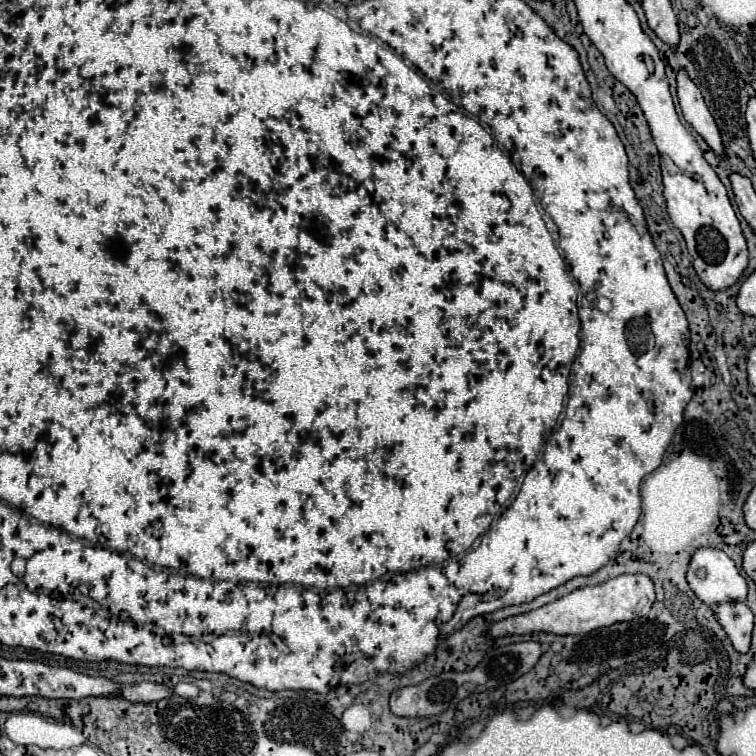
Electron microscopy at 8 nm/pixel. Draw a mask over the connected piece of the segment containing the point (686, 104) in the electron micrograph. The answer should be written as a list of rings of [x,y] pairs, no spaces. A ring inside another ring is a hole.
[[[681,68],[677,72],[677,96],[679,96],[679,106],[681,106],[681,112],[683,112],[685,120],[697,130],[697,134],[703,136],[703,140],[709,144],[709,148],[715,154],[723,154],[719,128],[717,128],[711,112],[705,106],[701,90],[687,76],[685,68]]]

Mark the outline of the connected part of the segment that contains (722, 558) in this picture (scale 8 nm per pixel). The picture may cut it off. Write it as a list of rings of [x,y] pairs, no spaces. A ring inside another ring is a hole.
[[[699,548],[691,556],[687,582],[705,604],[743,602],[747,598],[745,578],[737,572],[733,560],[717,548]]]

